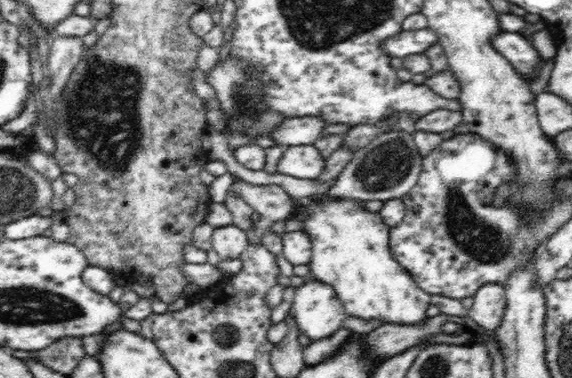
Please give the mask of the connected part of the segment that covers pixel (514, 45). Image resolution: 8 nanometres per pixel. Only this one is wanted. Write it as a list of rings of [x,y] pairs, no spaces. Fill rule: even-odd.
[[[503,31],[491,40],[491,47],[501,54],[501,57],[505,57],[525,79],[539,76],[537,68],[543,58],[529,38],[515,32]]]

